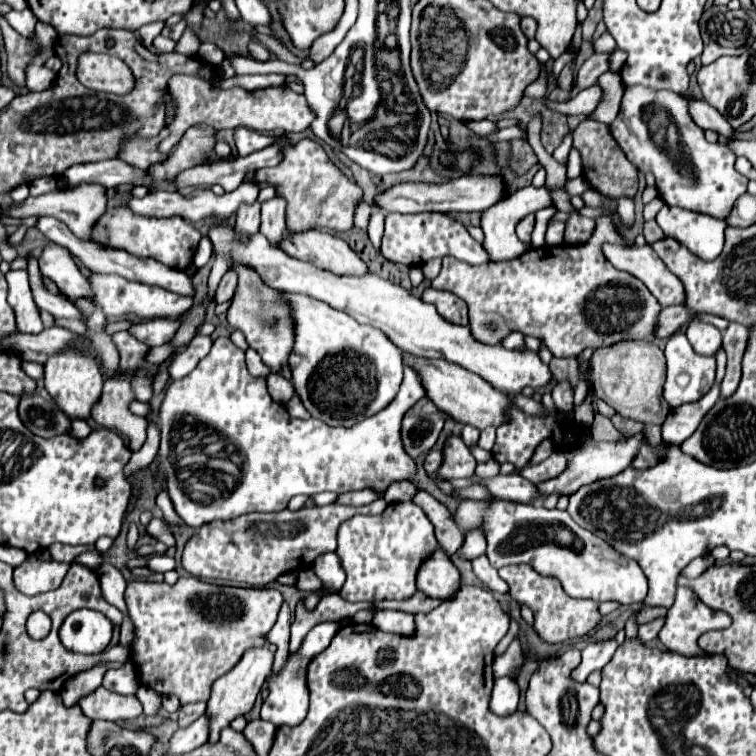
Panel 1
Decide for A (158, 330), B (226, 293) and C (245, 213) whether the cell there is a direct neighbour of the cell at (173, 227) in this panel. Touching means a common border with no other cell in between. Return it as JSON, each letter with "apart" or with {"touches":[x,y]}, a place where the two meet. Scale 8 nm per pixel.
{"A":"apart","B":"apart","C":"apart"}

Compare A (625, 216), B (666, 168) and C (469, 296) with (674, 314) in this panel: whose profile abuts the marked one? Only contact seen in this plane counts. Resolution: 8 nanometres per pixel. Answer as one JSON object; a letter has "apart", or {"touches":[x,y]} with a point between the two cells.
{"A":"apart","B":"apart","C":{"touches":[656,322]}}

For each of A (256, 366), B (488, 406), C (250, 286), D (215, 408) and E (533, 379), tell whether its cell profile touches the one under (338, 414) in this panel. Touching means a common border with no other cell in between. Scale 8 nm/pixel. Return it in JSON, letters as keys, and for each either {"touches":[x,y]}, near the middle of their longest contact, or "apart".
{"A":"apart","B":{"touches":[404,360]},"C":{"touches":[294,332]},"D":{"touches":[365,417]},"E":{"touches":[349,315]}}

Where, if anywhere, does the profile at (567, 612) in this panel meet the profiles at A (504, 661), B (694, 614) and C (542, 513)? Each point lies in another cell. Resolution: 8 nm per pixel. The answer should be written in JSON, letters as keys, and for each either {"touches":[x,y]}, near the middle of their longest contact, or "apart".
{"A":"apart","B":"apart","C":{"touches":[551,576]}}

